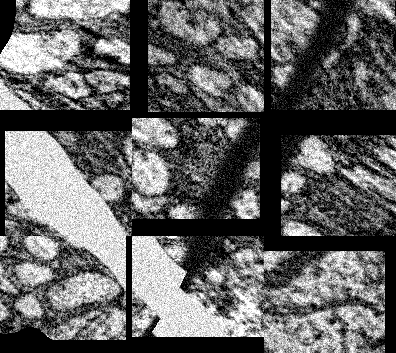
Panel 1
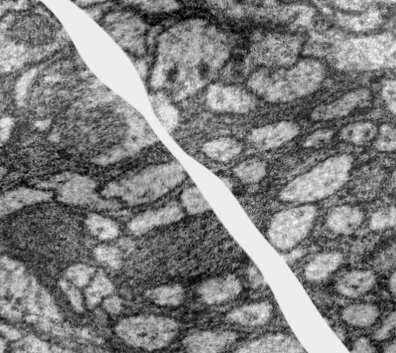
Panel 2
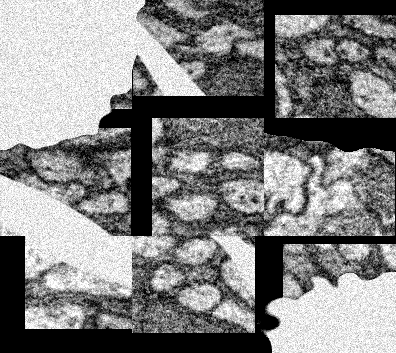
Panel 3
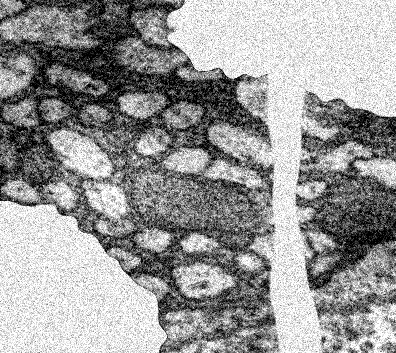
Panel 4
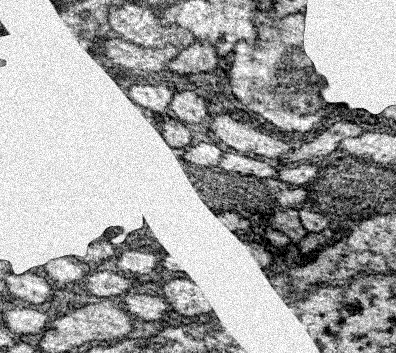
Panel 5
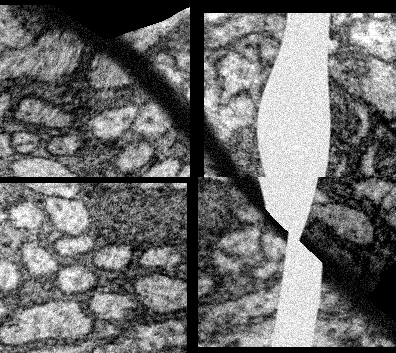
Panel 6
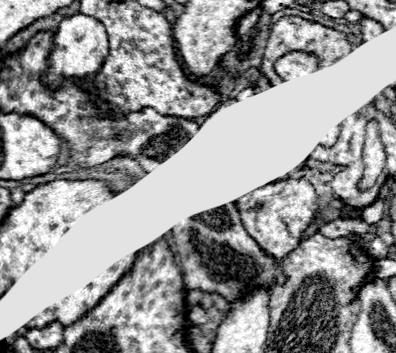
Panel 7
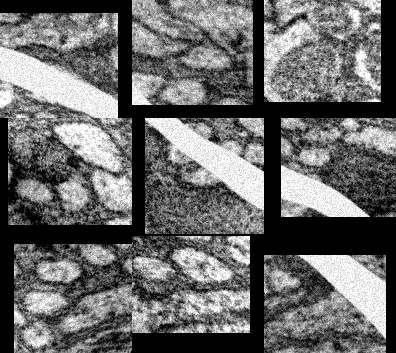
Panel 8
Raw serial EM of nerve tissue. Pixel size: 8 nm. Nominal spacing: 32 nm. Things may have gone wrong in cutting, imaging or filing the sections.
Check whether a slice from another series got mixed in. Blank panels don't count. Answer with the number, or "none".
7

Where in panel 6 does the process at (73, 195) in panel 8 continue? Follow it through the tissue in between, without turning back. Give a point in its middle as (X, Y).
(26, 215)

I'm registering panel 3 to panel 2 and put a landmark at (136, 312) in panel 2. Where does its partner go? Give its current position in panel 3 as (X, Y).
(263, 181)

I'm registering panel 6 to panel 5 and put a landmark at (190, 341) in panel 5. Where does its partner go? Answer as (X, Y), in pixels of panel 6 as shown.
(161, 338)

